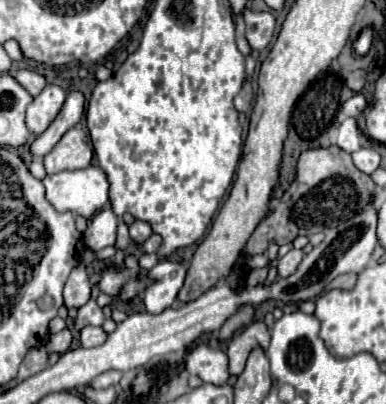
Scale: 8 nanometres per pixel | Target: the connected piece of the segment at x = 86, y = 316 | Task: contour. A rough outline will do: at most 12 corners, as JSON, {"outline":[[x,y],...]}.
{"outline":[[95,300],[77,312],[77,326],[101,326],[105,316]]}

